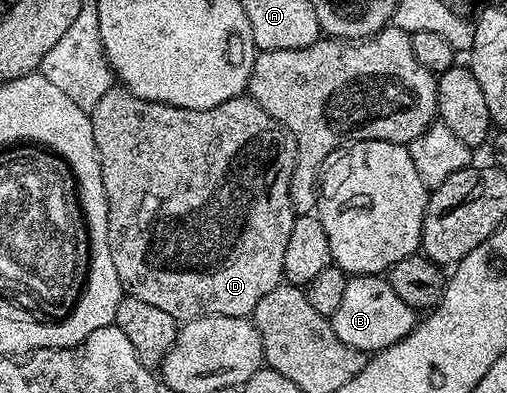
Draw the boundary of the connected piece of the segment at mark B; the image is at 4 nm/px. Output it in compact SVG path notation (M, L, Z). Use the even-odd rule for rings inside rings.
M355 275L348 278L341 304L332 318L336 336L352 349L373 353L396 345L416 326L416 311L396 295L382 275Z

